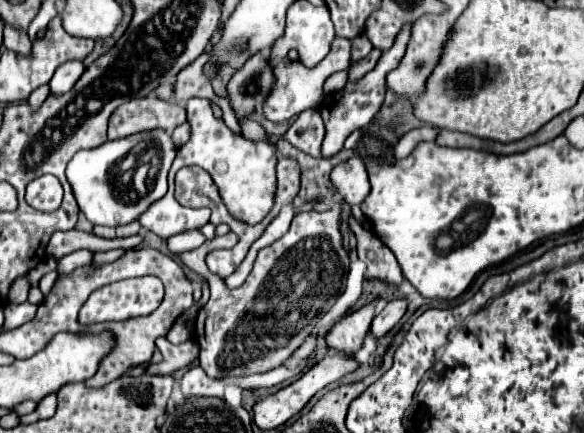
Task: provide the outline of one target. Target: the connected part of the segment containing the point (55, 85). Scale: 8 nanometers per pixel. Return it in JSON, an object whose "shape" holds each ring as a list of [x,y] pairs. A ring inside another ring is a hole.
{"shape":[[[63,63],[60,65],[49,82],[50,95],[68,93],[76,85],[76,81],[80,79],[82,73],[84,73],[82,63]]]}

